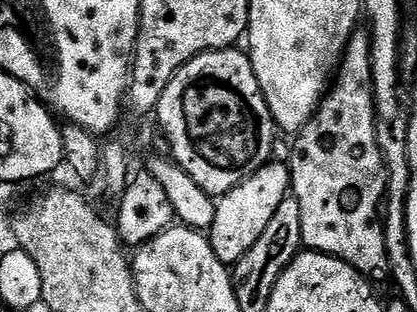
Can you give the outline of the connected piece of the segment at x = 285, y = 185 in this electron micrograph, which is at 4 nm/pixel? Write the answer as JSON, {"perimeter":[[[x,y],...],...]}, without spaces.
{"perimeter":[[[267,162],[260,170],[253,172],[237,188],[218,195],[215,204],[213,224],[209,231],[209,241],[217,260],[224,264],[234,264],[261,240],[261,232],[269,228],[269,220],[273,220],[273,212],[281,208],[281,204],[291,194],[291,168],[285,163]]]}

